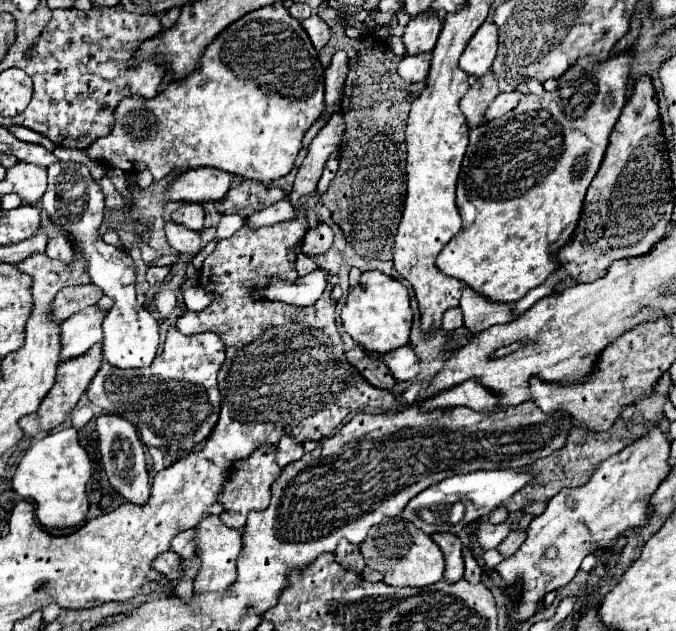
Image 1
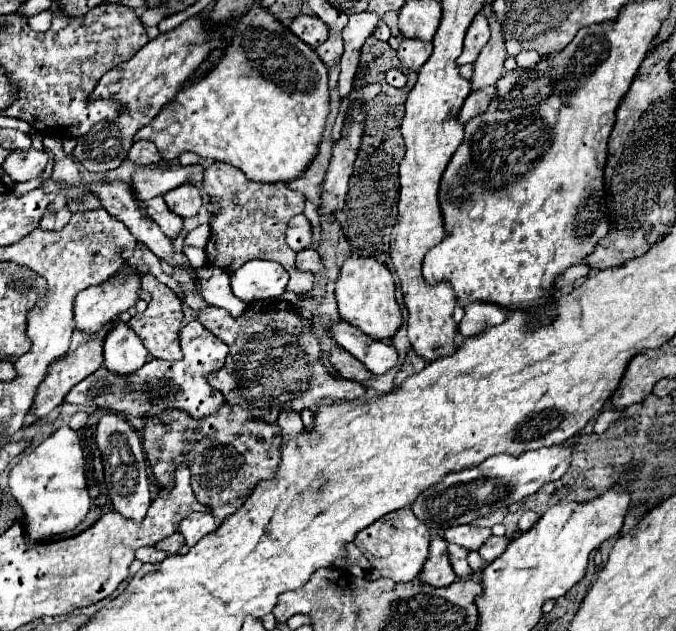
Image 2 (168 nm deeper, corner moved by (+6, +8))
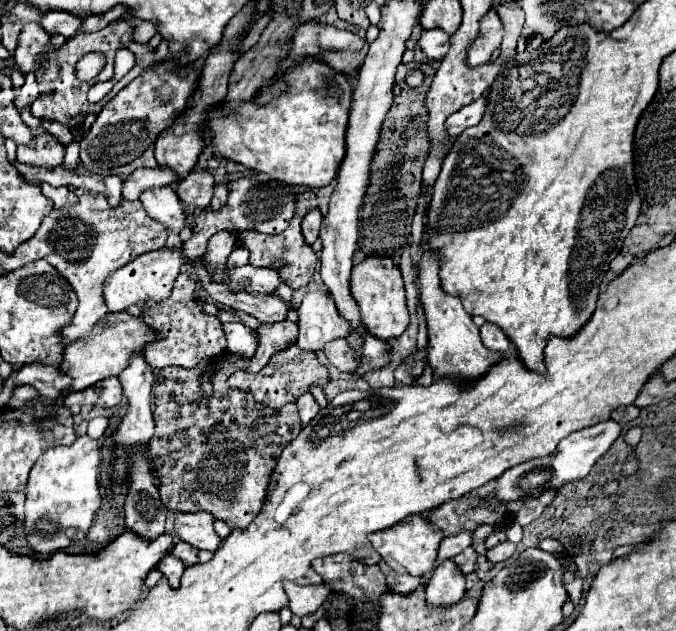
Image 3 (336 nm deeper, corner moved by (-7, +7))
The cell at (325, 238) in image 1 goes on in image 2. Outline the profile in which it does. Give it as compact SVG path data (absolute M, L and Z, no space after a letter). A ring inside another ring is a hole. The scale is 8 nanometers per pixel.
M297 214L289 220L289 228L287 228L287 244L299 252L303 248L309 248L311 246L311 224L309 220L303 216L303 214Z

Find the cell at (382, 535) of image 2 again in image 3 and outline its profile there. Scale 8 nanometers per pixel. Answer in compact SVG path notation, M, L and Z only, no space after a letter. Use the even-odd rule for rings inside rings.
M412 515L388 529L372 533L370 543L374 543L376 551L388 563L388 567L392 567L396 573L410 573L410 575L424 577L436 567L436 555L438 555L438 545L442 537L444 537L442 531L436 529L426 517Z

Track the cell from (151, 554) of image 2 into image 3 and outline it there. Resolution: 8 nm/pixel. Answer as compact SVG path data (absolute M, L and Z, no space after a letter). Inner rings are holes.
M166 555L156 567L158 567L158 571L162 571L162 575L168 579L168 583L170 583L172 587L178 587L180 575L182 575L182 571L184 571L184 563L180 563L180 559L176 559L176 557L172 557L172 555Z

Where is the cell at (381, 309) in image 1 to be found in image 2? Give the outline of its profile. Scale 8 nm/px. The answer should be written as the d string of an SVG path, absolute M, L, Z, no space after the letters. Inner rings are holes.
M347 258L337 278L335 296L341 318L375 340L389 340L401 328L403 316L395 300L393 276L389 268L375 258Z

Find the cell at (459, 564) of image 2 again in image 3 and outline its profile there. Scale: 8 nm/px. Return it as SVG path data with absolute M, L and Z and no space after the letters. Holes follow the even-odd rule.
M468 547L468 549L464 549L460 555L456 555L454 561L456 561L456 565L460 567L460 571L462 571L464 575L468 575L468 573L476 571L476 557L478 557L478 553L474 551L474 547Z

